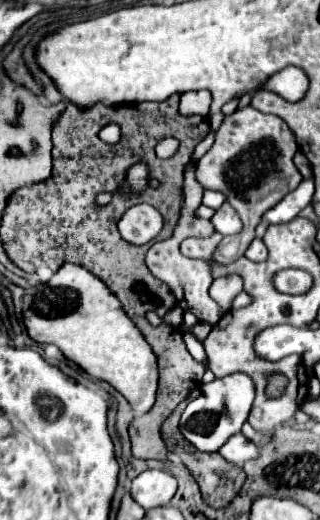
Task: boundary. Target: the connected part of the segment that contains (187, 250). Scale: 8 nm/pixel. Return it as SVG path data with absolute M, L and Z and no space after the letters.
M213 233L213 237L209 239L185 239L181 243L181 253L185 257L195 257L195 259L205 259L211 263L211 255L213 249L217 247L217 241L221 241L223 237L219 233Z

